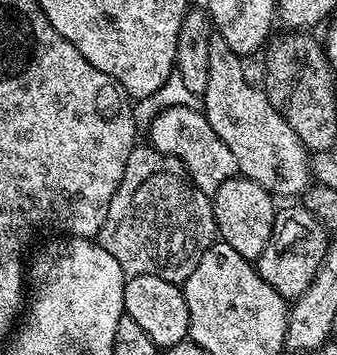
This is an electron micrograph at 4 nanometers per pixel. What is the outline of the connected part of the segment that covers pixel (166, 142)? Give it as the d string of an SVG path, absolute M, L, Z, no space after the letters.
M170 107L159 113L147 126L147 140L152 148L178 159L186 167L189 177L202 192L214 195L226 179L237 176L236 160L230 147L218 139L218 131L210 127L200 109Z

